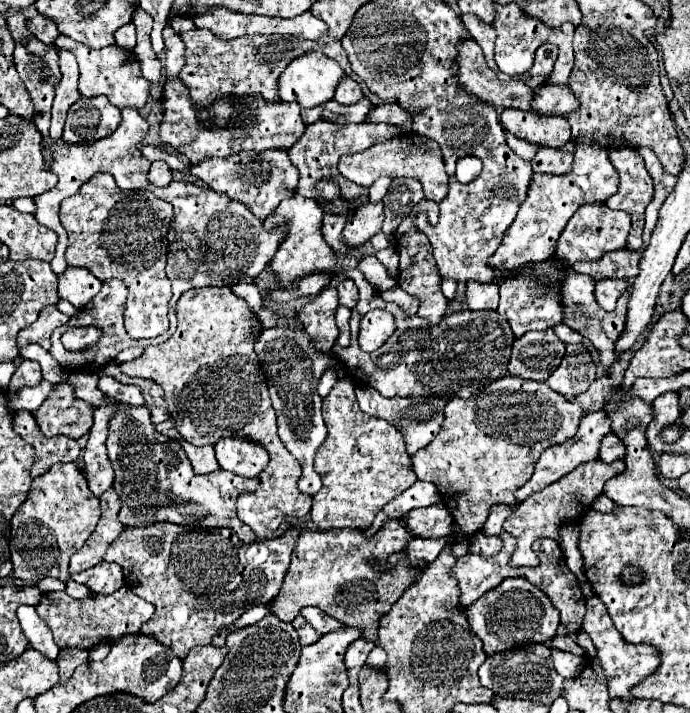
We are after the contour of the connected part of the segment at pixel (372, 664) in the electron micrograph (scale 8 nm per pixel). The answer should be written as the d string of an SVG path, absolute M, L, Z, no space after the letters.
M377 646L375 650L371 650L365 666L369 666L369 668L385 668L385 652L383 652L383 648Z

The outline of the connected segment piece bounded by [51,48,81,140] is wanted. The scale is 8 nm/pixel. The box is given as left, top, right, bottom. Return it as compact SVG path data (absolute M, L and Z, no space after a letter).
M59 48L59 66L61 66L61 82L55 90L55 102L53 102L53 118L51 118L51 140L61 138L63 124L65 124L65 114L69 106L81 98L79 94L79 68L77 60L69 50Z

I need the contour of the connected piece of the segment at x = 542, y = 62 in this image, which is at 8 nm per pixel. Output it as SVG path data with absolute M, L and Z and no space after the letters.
M545 43L536 50L535 62L533 62L531 70L527 70L524 74L513 78L527 82L535 90L537 86L541 86L547 80L551 68L555 64L555 60L557 60L557 48L555 48L555 44Z

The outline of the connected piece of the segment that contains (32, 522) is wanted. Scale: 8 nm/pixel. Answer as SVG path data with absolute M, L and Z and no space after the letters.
M75 462L53 464L45 474L33 478L27 500L11 518L11 562L13 574L25 586L35 586L43 576L69 578L69 558L85 544L99 522L99 500L91 496L83 470Z

